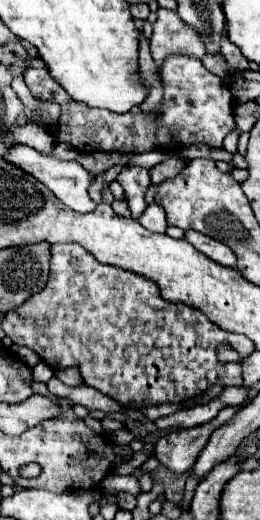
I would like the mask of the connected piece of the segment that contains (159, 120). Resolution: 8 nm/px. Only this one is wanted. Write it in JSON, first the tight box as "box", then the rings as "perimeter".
{"box":[25,55,235,153],"perimeter":[[[171,55],[165,59],[161,69],[165,97],[161,113],[147,115],[139,107],[133,107],[127,115],[117,115],[105,109],[93,109],[85,103],[73,101],[67,91],[49,75],[47,69],[27,69],[25,83],[29,85],[35,99],[57,101],[61,107],[59,123],[45,125],[57,143],[67,143],[81,153],[97,151],[123,151],[123,153],[147,153],[147,151],[169,151],[179,143],[205,143],[221,147],[225,135],[235,127],[233,119],[233,95],[225,77],[209,73],[203,63],[189,55]]]}

